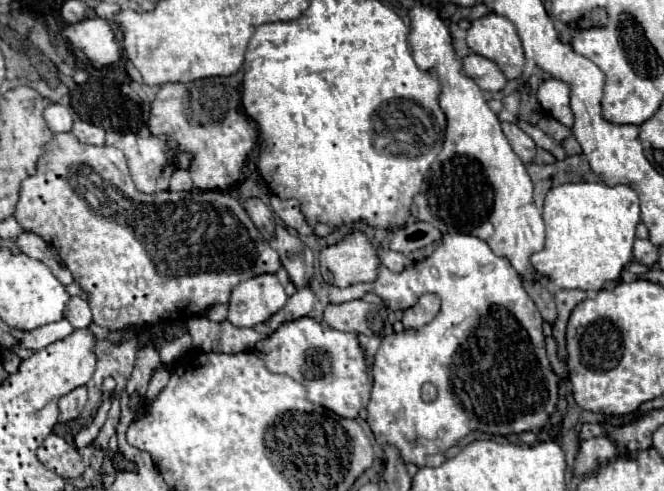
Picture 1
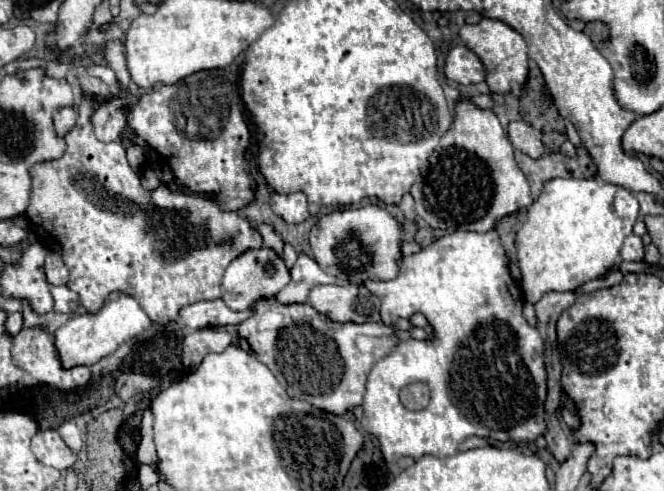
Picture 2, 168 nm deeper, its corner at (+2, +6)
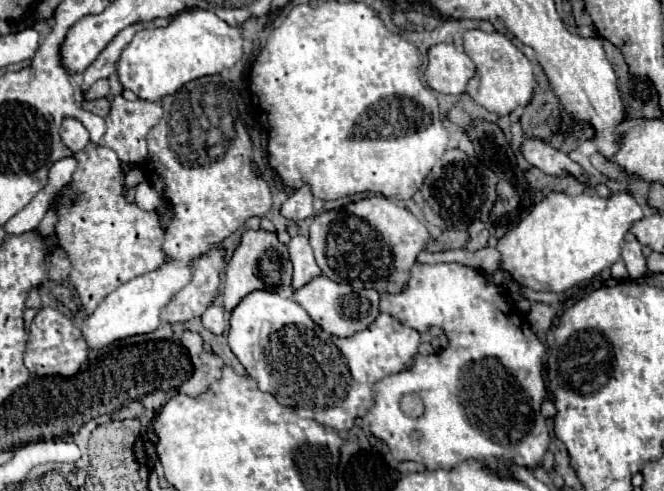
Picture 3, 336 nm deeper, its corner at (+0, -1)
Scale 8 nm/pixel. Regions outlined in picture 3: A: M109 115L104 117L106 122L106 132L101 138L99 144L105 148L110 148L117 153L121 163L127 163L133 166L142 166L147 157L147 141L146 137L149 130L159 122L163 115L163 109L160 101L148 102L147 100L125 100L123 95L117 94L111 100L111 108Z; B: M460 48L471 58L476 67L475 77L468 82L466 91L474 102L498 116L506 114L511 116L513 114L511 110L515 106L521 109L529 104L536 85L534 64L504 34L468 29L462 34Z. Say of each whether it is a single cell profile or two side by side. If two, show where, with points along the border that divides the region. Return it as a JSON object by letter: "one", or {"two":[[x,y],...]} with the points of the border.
{"A":"one","B":"one"}

